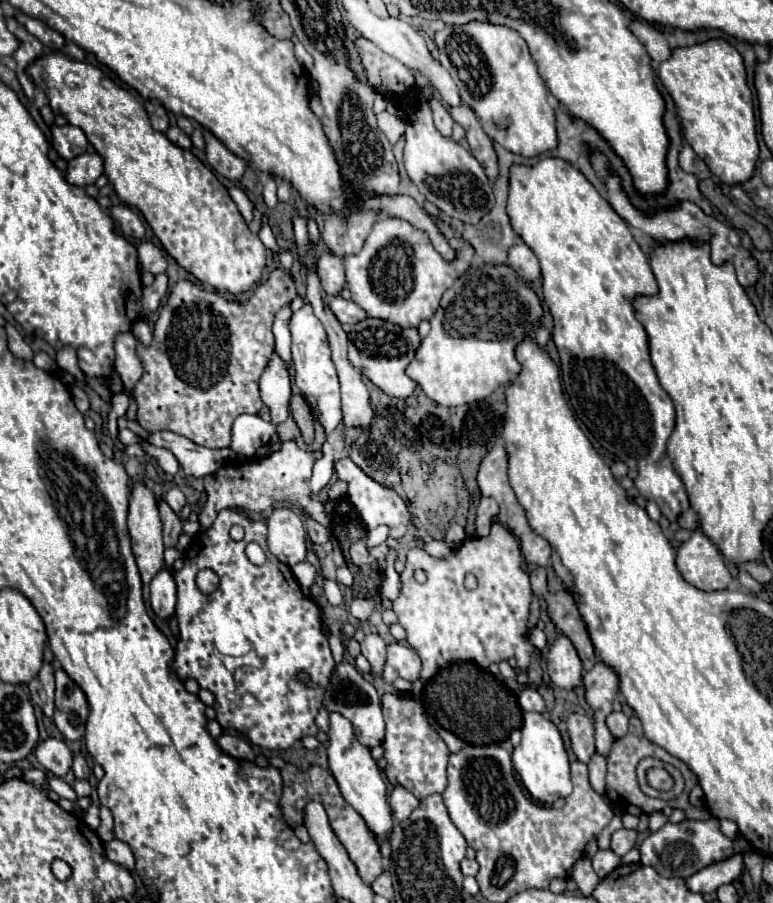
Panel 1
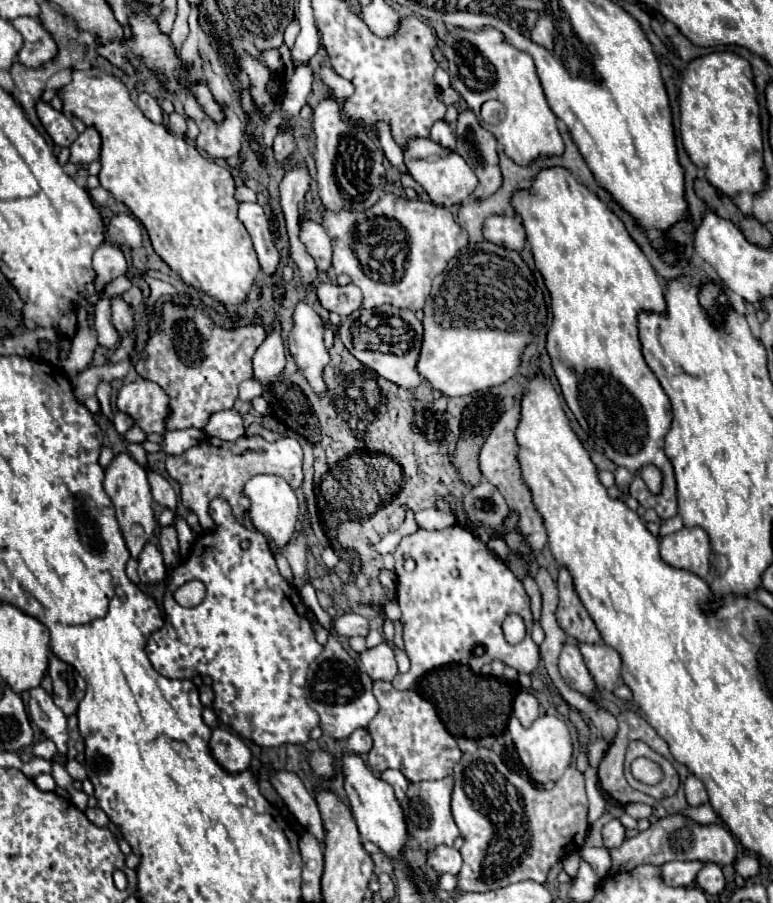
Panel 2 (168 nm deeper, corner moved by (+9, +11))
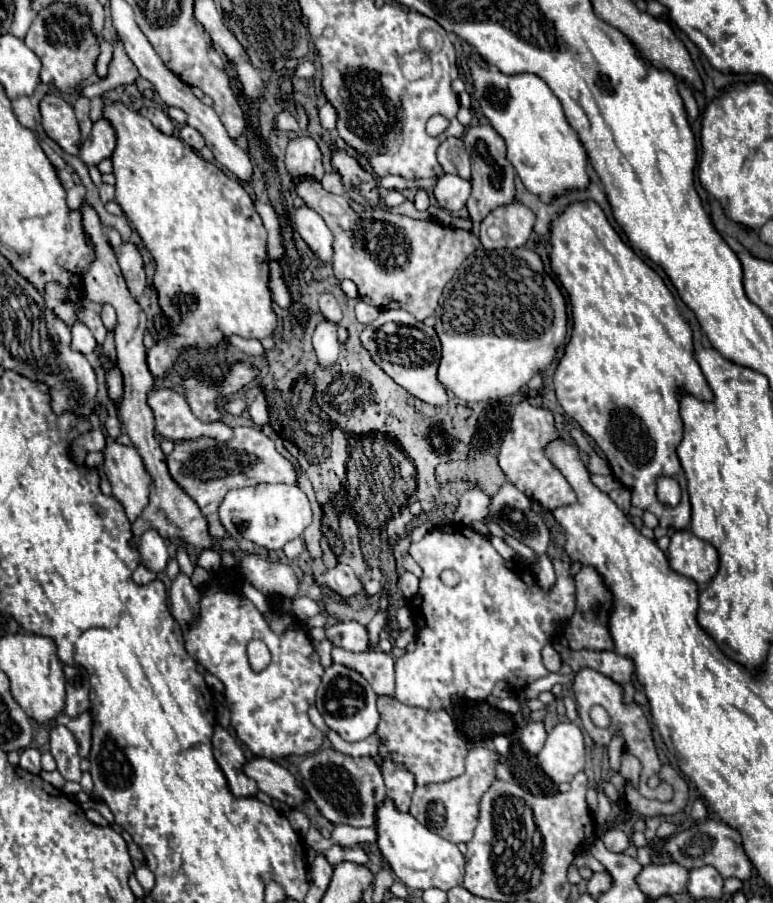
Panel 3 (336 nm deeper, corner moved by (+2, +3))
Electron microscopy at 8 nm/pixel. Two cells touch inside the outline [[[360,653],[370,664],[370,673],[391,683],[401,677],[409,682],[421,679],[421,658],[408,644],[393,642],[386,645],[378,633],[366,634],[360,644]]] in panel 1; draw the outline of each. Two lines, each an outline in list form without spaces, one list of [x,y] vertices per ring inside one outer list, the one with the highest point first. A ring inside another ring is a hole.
[[[378,633],[366,634],[360,644],[360,653],[370,664],[370,673],[373,676],[382,677],[382,669],[386,664],[386,642]]]
[[[393,642],[386,645],[386,664],[382,669],[382,680],[387,683],[401,677],[409,682],[421,679],[421,658],[408,644]]]

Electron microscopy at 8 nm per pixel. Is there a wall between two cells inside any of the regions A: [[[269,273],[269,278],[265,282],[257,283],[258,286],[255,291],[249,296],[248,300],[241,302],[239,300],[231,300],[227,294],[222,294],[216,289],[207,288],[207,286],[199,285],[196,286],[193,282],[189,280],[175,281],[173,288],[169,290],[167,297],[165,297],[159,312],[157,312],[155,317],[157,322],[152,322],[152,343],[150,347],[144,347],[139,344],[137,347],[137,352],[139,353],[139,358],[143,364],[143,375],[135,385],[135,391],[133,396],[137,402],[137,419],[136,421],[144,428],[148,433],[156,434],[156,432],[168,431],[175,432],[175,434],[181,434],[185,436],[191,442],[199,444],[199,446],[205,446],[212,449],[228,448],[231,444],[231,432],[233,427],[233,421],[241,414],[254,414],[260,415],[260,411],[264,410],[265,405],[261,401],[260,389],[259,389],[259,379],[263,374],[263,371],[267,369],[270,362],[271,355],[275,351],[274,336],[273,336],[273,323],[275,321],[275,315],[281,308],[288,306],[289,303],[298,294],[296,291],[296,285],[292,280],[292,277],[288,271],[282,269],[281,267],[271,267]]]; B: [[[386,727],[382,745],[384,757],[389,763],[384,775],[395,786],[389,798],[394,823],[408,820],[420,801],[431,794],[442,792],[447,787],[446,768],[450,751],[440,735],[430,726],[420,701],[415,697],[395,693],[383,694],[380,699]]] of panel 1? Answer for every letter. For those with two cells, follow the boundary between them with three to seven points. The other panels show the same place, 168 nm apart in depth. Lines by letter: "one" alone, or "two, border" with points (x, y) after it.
A: one
B: two, border (394, 785), (398, 784), (404, 787), (420, 800)

